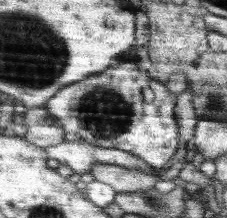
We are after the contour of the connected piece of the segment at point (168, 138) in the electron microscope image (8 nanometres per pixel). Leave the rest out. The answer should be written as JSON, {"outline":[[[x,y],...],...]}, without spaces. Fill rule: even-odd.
{"outline":[[[138,60],[123,61],[116,68],[110,68],[108,72],[102,72],[100,76],[90,76],[88,80],[64,88],[52,104],[48,104],[48,110],[54,112],[56,120],[69,132],[75,132],[82,140],[89,141],[93,145],[122,149],[140,156],[146,162],[157,169],[168,169],[174,162],[178,146],[180,146],[180,123],[178,123],[178,95],[170,91],[167,83],[162,82],[154,71],[142,72]],[[151,88],[155,92],[152,102],[146,100],[144,90]]]}

